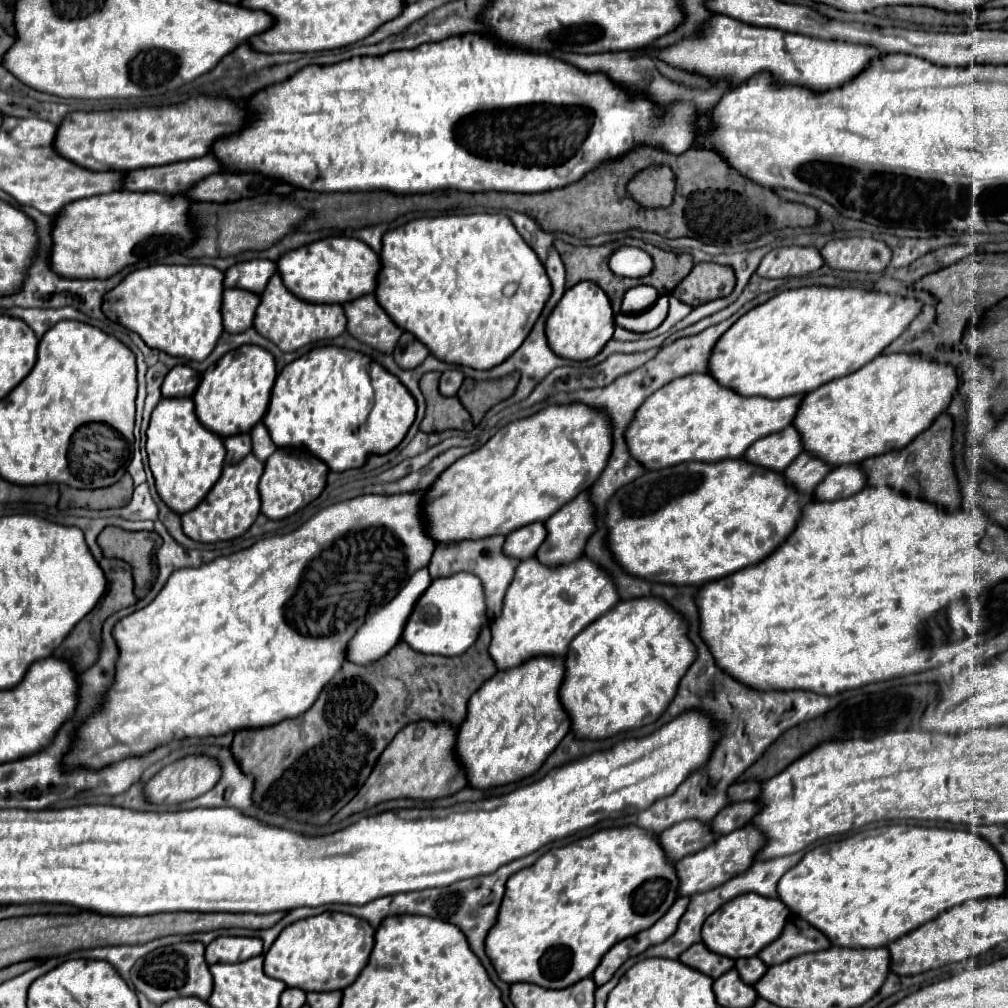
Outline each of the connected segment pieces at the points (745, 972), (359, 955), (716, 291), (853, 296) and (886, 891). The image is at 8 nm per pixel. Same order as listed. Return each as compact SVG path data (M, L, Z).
M748 957L748 959L738 959L736 961L736 971L740 973L740 979L748 985L754 985L766 973L766 969L768 967L758 957Z
M322 913L296 921L280 933L264 955L264 973L304 991L346 989L368 963L372 947L374 929L366 921L344 913Z
M696 263L688 277L684 277L672 291L676 299L698 307L718 297L732 293L736 285L734 269L718 263Z
M860 287L786 289L742 315L716 343L708 373L740 395L788 397L850 375L878 357L918 317L922 303Z
M901 824L866 829L844 841L814 847L778 881L780 901L794 915L816 925L816 929L838 947L884 947L954 905L968 899L996 897L1004 891L1004 863L996 849L980 835L972 831Z

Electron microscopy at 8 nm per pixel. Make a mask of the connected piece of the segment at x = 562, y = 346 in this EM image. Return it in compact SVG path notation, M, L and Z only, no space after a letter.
M580 281L574 287L566 289L562 301L556 305L556 309L548 315L546 321L546 337L550 349L560 357L574 361L594 357L606 345L612 333L614 333L614 313L610 301L606 293L592 281Z

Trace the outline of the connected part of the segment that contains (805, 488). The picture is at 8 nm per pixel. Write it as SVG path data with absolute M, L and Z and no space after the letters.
M800 453L800 457L796 457L796 461L792 461L792 465L784 471L784 477L788 481L792 481L792 485L796 485L798 491L812 495L816 485L832 471L834 467L828 465L826 461L814 457L812 453Z

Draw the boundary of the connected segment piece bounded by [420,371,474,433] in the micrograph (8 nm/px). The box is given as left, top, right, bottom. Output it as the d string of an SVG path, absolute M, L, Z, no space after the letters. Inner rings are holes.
M438 371L422 375L420 389L426 399L426 415L420 423L420 431L444 431L444 429L464 429L474 427L470 413L460 405L458 397L444 397L438 391Z

